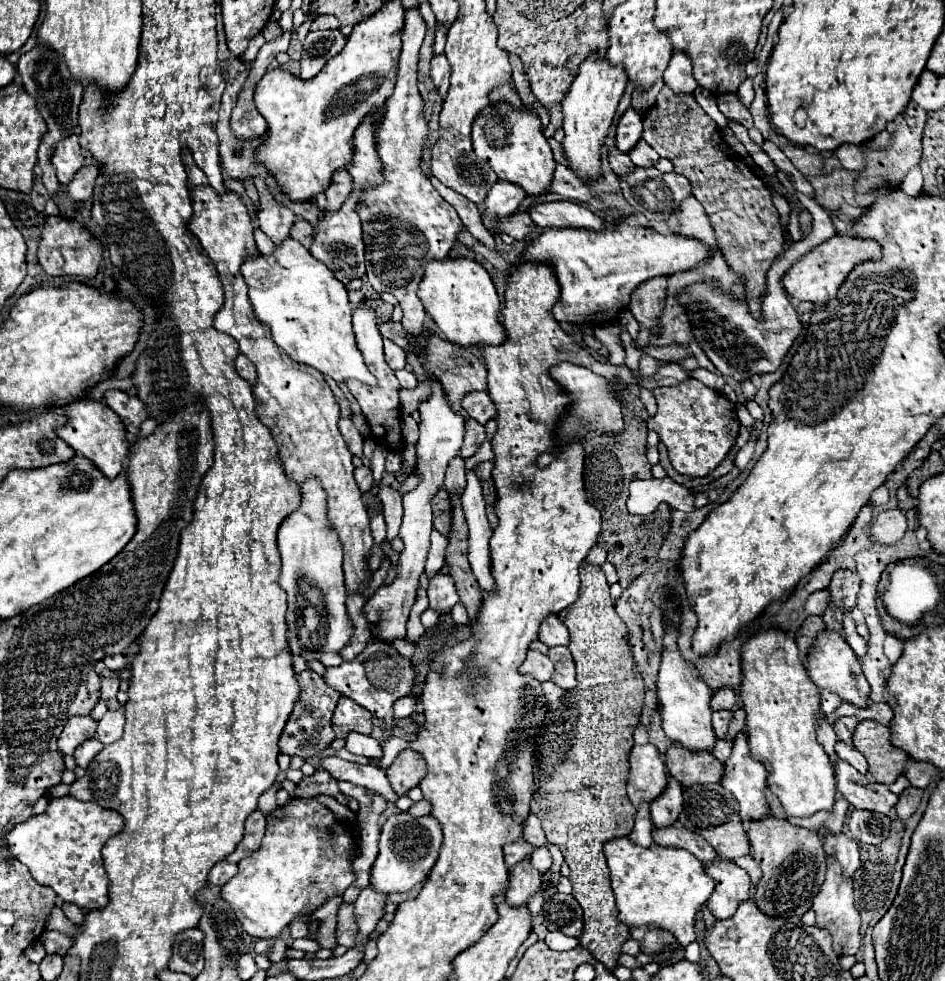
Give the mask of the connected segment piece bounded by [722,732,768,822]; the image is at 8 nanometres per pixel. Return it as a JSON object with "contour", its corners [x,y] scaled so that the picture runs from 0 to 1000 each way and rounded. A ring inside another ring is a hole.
{"contour":[[[783,746],[777,756],[777,767],[766,779],[764,801],[775,807],[783,822],[783,834],[800,838],[811,832],[813,820],[808,813],[811,785],[804,777],[794,773],[789,748]]]}

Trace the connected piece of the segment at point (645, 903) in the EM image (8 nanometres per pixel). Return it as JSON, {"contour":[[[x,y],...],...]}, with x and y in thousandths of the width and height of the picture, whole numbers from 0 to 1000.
{"contour":[[[650,854],[639,862],[646,885],[648,907],[652,911],[654,938],[665,946],[696,944],[711,950],[722,964],[737,958],[737,930],[756,909],[756,897],[749,895],[745,883],[734,871],[715,864],[690,862],[679,864],[665,854]]]}

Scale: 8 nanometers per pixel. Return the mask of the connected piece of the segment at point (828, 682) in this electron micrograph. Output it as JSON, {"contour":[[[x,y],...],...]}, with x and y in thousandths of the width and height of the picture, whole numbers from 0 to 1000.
{"contour":[[[872,642],[863,650],[863,661],[855,667],[855,687],[857,687],[859,695],[863,695],[863,699],[868,703],[878,703],[891,716],[904,718],[906,722],[919,722],[919,718],[921,718],[921,709],[919,709],[921,699],[919,699],[919,693],[912,687],[910,673],[906,671],[906,667],[897,659],[897,654],[887,644]]]}

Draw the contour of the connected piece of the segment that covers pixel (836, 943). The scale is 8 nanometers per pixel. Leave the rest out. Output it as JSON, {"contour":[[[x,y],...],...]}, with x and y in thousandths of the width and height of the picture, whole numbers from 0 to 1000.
{"contour":[[[876,877],[874,897],[859,919],[859,928],[863,930],[863,944],[874,946],[880,952],[880,964],[887,975],[891,972],[906,972],[910,968],[910,932],[904,924],[902,911],[902,897],[893,897],[889,893],[889,883],[883,877]]]}

